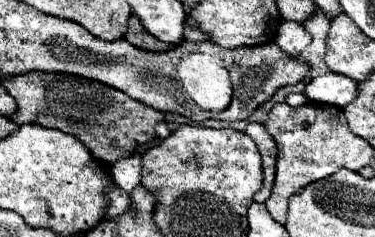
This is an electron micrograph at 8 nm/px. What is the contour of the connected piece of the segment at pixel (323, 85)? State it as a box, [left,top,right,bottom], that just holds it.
[304,72,358,108]

